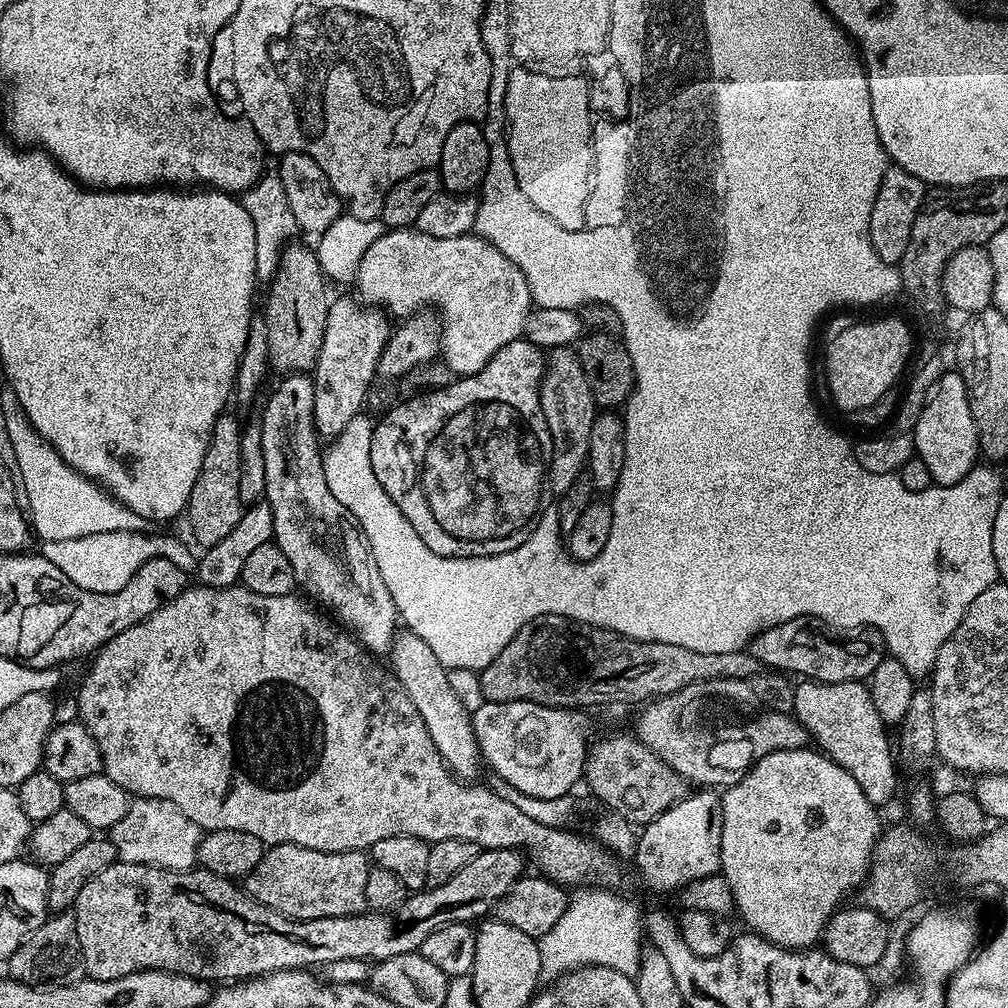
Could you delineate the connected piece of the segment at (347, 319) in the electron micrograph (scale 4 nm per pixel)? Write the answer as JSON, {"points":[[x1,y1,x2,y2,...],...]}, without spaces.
{"points":[[349,296,329,303,326,338,322,338,322,350,314,369,314,422,321,437,334,438,346,422,361,415,363,408,360,407,372,388,372,380,377,379,376,367,390,335,390,320,383,311,365,306]]}

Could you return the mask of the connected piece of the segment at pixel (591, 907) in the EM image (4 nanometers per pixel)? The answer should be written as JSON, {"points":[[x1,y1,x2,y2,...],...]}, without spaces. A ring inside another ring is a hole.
{"points":[[588,886,569,899,568,909,554,922,554,930,538,940,540,971,545,977,559,978,573,968,589,966,606,966,635,977,642,951,642,912,620,894,616,890]]}

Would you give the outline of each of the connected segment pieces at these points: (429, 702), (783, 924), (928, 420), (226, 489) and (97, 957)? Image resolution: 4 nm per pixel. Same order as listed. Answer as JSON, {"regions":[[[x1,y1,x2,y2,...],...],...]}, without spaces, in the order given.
{"regions":[[[407,630,397,631,390,649,392,664,390,670,398,678,402,690,410,694,410,702,414,702,414,710,422,714,422,722,426,722,426,730,430,730,430,738,434,738,434,746,438,754,442,754,445,766,452,771,452,775,461,782,472,782,482,769,480,759,480,747,478,738,474,738,474,726,472,725,472,713,458,702,450,686,448,669,434,655,434,650,426,646,418,634]],[[811,747,791,748,790,750,774,750,766,754,762,759,757,760,736,784,727,785,720,796,722,806,722,846,720,847,720,872,724,881,732,891,732,903,735,915,744,919,744,924,752,932,757,932,764,940,769,940,769,945,777,948,790,948,793,950,808,950,812,944,821,939,824,935,824,927,828,920,845,903,848,892,855,893,860,885,868,878,868,868,872,865,872,858,876,850,876,841,880,838,882,823,877,805,862,794,862,786,842,770,828,756,819,750]],[[945,371,937,380,911,435,915,444,915,455,926,462,933,485,951,486,962,482,962,478,966,478,966,474,977,467,976,456,981,455,980,439,976,433,976,423,970,414,966,382,959,371]],[[222,414,214,422,212,437,206,446,206,458,202,458,202,466,198,470,198,482,194,482,194,490,190,490,186,517,192,527,192,536,201,544,201,549,213,548,222,538,230,534,242,523,245,505,240,503,238,494,238,474,242,466,242,450,240,449,241,421,229,414]],[[486,848,476,855,474,862,462,866,462,870,458,870,458,874,454,874,454,878,450,878,441,884,433,884,425,887,421,891,411,893,408,899,404,901,403,906,396,909,395,912,374,912,365,910,358,913,357,916,314,918,313,920,291,920,288,916,278,914,274,909,258,903,254,897,249,896,241,885,240,888,236,885,239,883,233,882,227,876,219,876,213,872,208,872,205,868,199,866,187,872,171,872,165,868,151,868,145,864,126,864,117,862,110,866,106,866,106,870,102,870,102,874,94,874,94,878,90,878,90,882,86,882,86,886,82,886,82,894,78,894,78,898,74,905,78,942,82,946,85,973,93,980,109,980,110,978,122,978,126,974,134,974,135,972,162,970,163,972,177,972,183,976,193,976,199,980,206,980,209,982,215,982,215,980,220,980,216,982,239,982,242,980,250,980,254,976,265,976,267,972,285,972,288,968,308,970,313,967,311,964,326,966,330,962,342,962,346,959,379,962,394,958,398,954,419,952,422,942,426,942,426,938,430,938,430,934,434,934,434,930,438,930,442,926,446,926,447,924,466,924,487,917,489,913,495,909,496,903,516,885,517,880,519,880,521,876,525,875,526,868,524,868,524,862,526,864,526,856,521,849]]]}

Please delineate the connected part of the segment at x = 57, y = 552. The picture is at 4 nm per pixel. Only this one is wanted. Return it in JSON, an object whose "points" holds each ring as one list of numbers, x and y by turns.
{"points":[[111,531,90,534,83,538,46,540,40,554,54,563,75,585,95,593,116,593,130,582,142,565,156,557,166,558,185,572,197,567,196,554,178,538,162,534,146,534,145,531]]}

